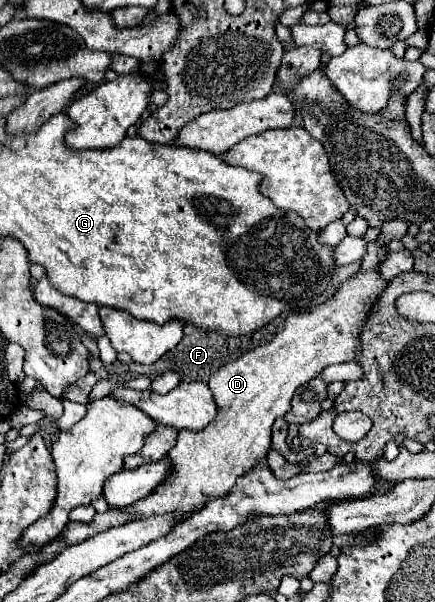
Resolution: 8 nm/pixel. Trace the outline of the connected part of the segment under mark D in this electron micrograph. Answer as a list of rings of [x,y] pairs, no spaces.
[[[373,269],[369,273],[357,273],[355,277],[345,281],[341,285],[341,289],[323,305],[317,305],[315,309],[311,309],[307,313],[289,315],[285,319],[283,329],[273,337],[271,343],[245,353],[237,361],[227,363],[215,375],[211,375],[209,389],[219,407],[217,419],[201,431],[191,431],[191,429],[179,431],[173,449],[165,455],[165,459],[171,465],[169,477],[159,487],[155,487],[155,491],[151,491],[145,499],[131,503],[125,509],[125,513],[129,513],[131,519],[147,519],[147,517],[165,515],[171,511],[177,511],[179,517],[185,517],[187,513],[195,513],[195,511],[203,509],[209,501],[229,495],[235,481],[239,477],[243,477],[245,473],[249,473],[249,469],[253,469],[257,463],[261,463],[265,459],[265,455],[271,451],[271,437],[273,437],[271,425],[275,423],[277,417],[283,417],[291,409],[291,397],[293,397],[295,389],[299,385],[311,381],[313,377],[317,377],[317,373],[323,367],[355,359],[355,349],[359,347],[361,325],[369,317],[373,303],[383,293],[385,287],[387,287],[387,281],[383,281],[379,277],[377,269]]]

